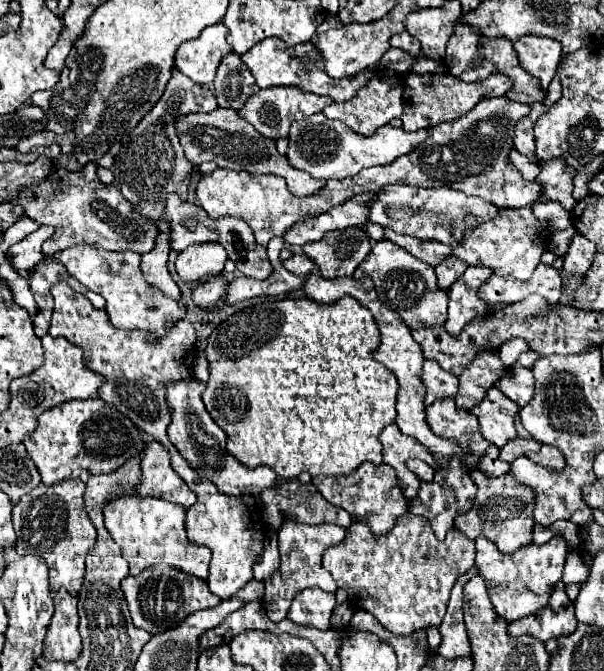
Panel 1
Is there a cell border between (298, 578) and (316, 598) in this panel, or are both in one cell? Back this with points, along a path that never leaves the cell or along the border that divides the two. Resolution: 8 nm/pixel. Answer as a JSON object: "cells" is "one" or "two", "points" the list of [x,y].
{"cells":"two","points":[[287,618],[287,613],[295,595],[303,591],[303,589],[318,587],[323,589],[323,591],[335,594]]}

